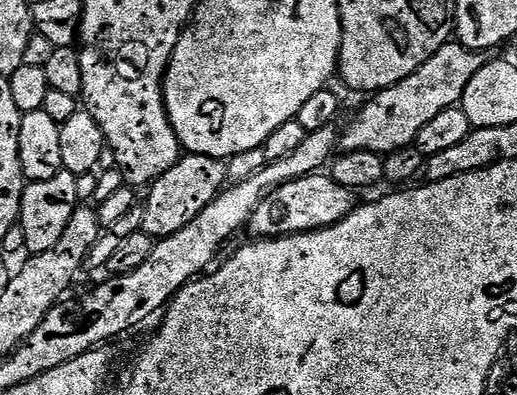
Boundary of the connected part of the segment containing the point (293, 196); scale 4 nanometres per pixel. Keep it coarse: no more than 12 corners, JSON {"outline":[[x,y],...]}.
{"outline":[[326,172],[285,183],[249,222],[256,238],[336,225],[356,194]]}

